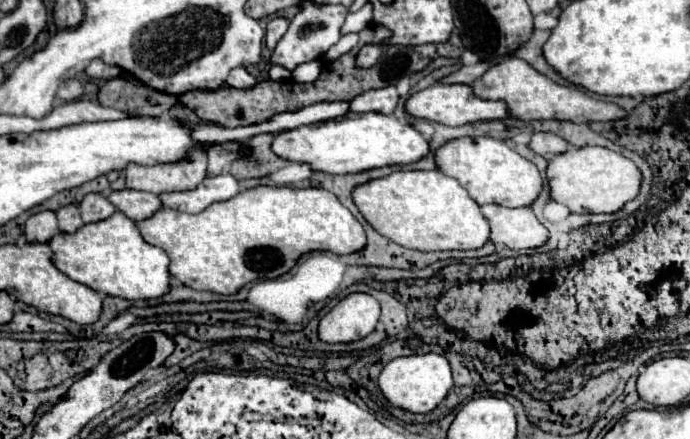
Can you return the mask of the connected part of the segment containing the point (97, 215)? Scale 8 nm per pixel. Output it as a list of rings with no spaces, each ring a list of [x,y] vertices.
[[[87,194],[79,204],[79,210],[81,210],[83,222],[91,224],[91,222],[109,218],[115,212],[115,206],[103,194]]]

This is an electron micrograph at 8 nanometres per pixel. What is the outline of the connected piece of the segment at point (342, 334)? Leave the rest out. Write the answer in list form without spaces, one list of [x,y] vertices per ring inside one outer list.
[[[349,294],[319,322],[319,338],[329,344],[369,336],[379,322],[379,302],[369,294]]]

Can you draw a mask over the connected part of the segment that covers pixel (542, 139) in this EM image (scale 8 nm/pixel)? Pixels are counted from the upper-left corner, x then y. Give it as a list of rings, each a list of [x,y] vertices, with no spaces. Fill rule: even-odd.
[[[547,132],[533,134],[529,146],[531,146],[531,150],[535,150],[537,154],[541,154],[545,158],[553,158],[553,156],[563,154],[563,152],[567,152],[571,148],[569,142],[565,142],[557,134],[547,134]]]

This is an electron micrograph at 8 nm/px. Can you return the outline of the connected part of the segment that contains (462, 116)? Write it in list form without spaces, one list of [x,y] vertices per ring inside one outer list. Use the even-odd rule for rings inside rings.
[[[435,84],[417,94],[413,94],[405,110],[417,118],[427,118],[445,126],[463,126],[479,120],[503,120],[509,118],[509,106],[503,100],[485,100],[475,96],[469,84]]]

